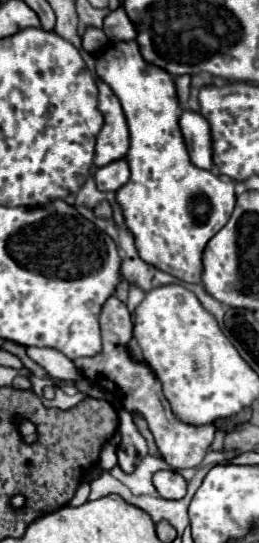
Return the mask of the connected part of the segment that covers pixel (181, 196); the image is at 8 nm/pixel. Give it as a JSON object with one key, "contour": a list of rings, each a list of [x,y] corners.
{"contour":[[[135,41],[111,43],[101,55],[97,55],[97,75],[113,89],[113,93],[121,101],[129,125],[131,145],[125,161],[129,163],[131,177],[129,183],[125,183],[125,187],[115,191],[115,201],[123,209],[125,225],[135,237],[135,247],[139,251],[139,257],[147,265],[165,271],[185,283],[201,283],[205,243],[209,243],[209,239],[217,231],[221,231],[221,227],[225,227],[225,223],[229,221],[229,215],[233,213],[237,201],[235,183],[231,179],[219,179],[211,171],[199,169],[191,163],[185,141],[177,125],[181,107],[177,103],[175,83],[167,71],[143,61]]]}

